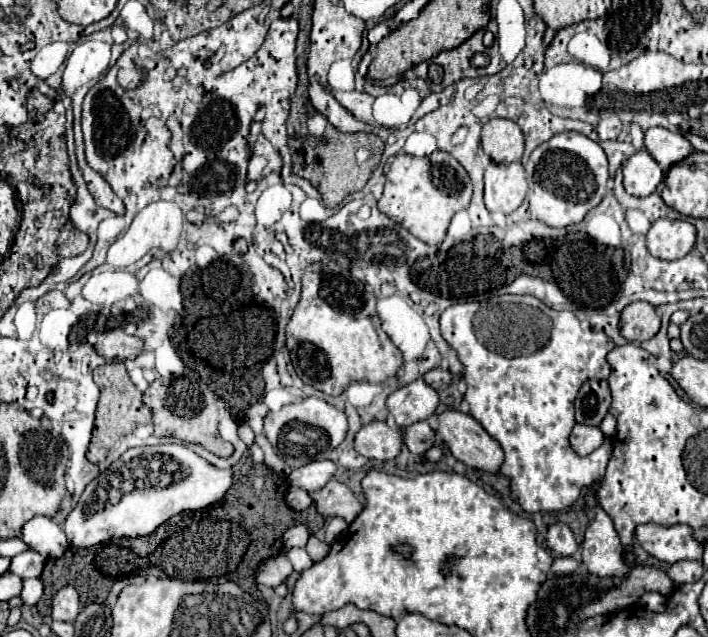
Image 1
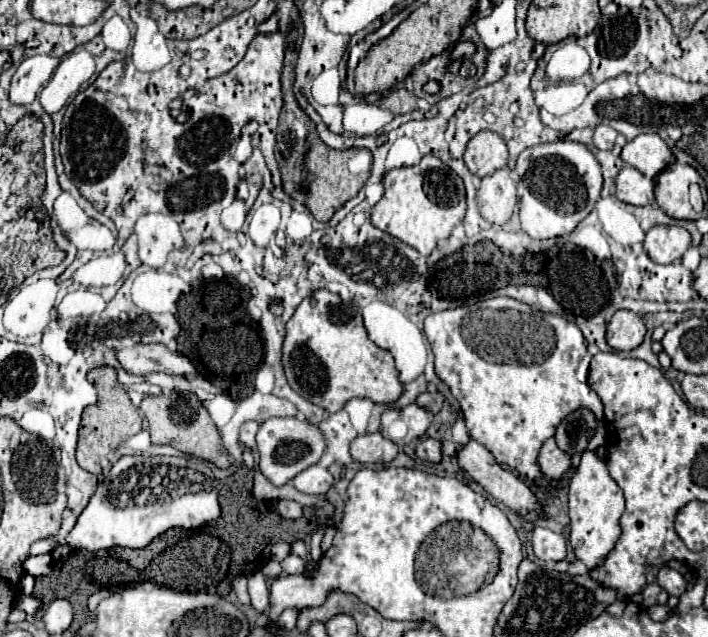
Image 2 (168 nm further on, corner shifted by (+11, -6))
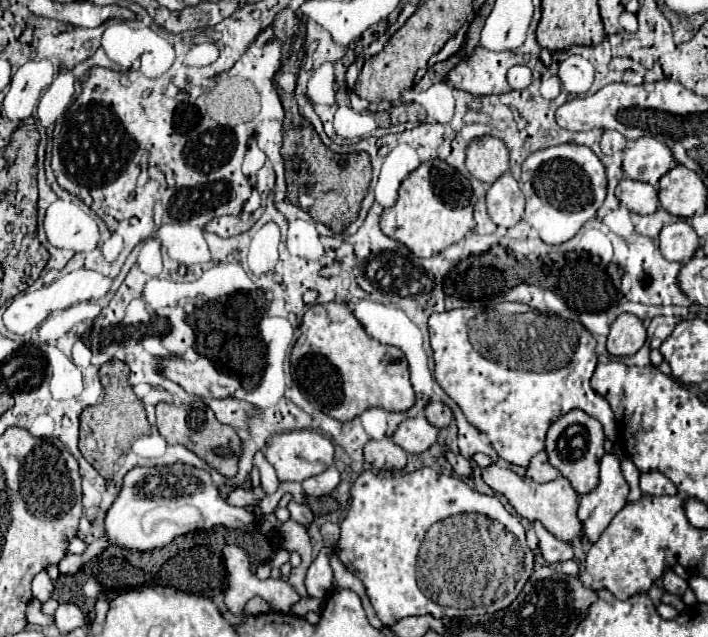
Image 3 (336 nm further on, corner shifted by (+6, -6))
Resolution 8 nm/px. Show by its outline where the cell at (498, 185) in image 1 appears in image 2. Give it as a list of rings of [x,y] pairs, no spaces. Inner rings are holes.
[[[508,167],[494,171],[484,177],[476,193],[476,203],[480,215],[494,225],[504,225],[512,217],[514,205],[518,203],[516,179]]]

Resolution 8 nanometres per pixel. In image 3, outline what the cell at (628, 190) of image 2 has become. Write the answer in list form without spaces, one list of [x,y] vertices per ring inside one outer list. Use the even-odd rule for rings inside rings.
[[[621,179],[619,185],[617,185],[615,195],[631,213],[649,215],[649,213],[655,213],[657,207],[659,207],[657,189],[649,183]]]

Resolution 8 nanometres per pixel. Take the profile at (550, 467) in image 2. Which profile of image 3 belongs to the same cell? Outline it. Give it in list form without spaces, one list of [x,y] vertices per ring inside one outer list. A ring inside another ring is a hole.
[[[539,451],[539,453],[531,459],[531,463],[527,465],[525,475],[527,475],[529,479],[537,481],[537,483],[547,483],[547,481],[557,479],[557,477],[559,477],[559,471],[549,465],[545,451]]]

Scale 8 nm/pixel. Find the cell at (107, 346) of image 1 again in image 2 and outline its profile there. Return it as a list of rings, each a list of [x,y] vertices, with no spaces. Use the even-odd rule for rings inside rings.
[[[138,343],[134,347],[116,349],[116,359],[122,365],[122,369],[138,375],[146,375],[152,371],[166,371],[174,375],[196,373],[194,365],[186,357],[172,353],[168,347],[160,343],[150,343],[150,345]]]

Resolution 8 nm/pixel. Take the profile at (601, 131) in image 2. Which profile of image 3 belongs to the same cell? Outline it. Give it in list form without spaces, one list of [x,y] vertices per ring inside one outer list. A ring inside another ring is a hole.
[[[605,131],[603,133],[603,139],[601,139],[601,151],[605,155],[613,155],[617,151],[623,151],[627,147],[627,141],[621,133],[617,131]]]

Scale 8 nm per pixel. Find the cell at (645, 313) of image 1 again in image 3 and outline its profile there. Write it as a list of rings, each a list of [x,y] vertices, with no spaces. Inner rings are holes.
[[[623,313],[611,325],[611,333],[607,339],[607,351],[615,357],[635,355],[643,347],[645,339],[647,339],[647,333],[645,333],[643,323],[637,317]]]

